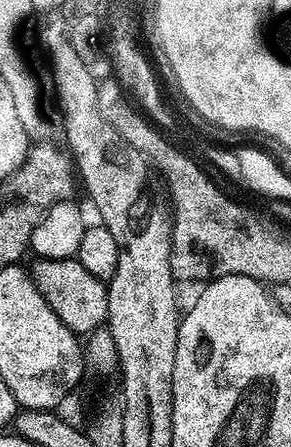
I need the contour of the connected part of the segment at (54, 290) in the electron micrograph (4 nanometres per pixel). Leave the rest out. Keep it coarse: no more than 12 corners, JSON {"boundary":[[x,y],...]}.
{"boundary":[[78,258],[36,259],[31,279],[69,331],[107,323],[107,284]]}

